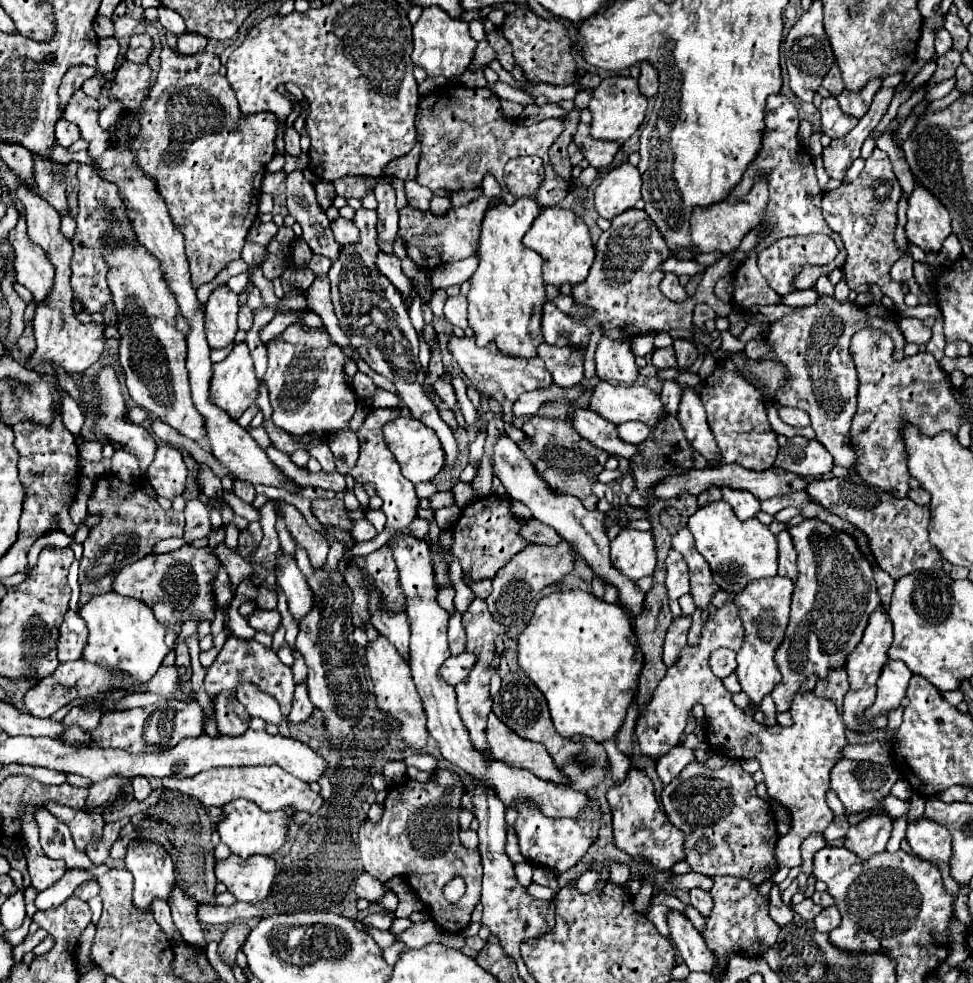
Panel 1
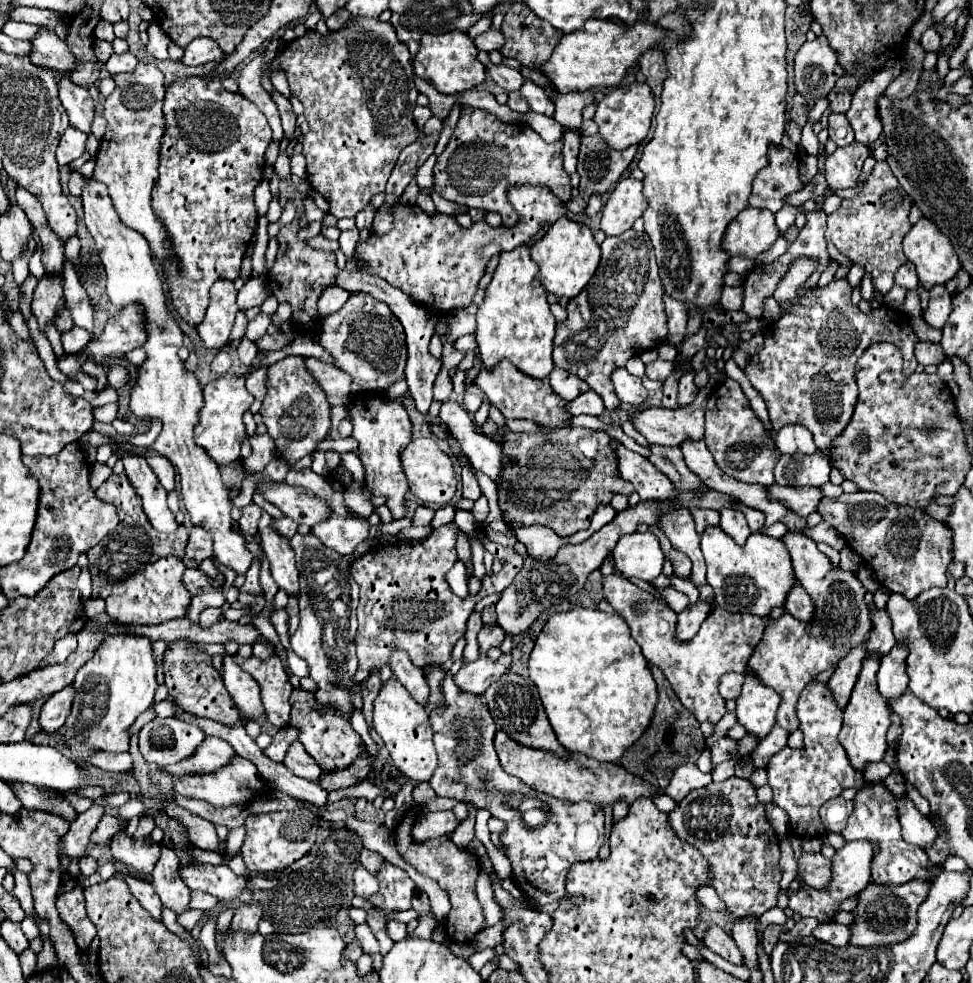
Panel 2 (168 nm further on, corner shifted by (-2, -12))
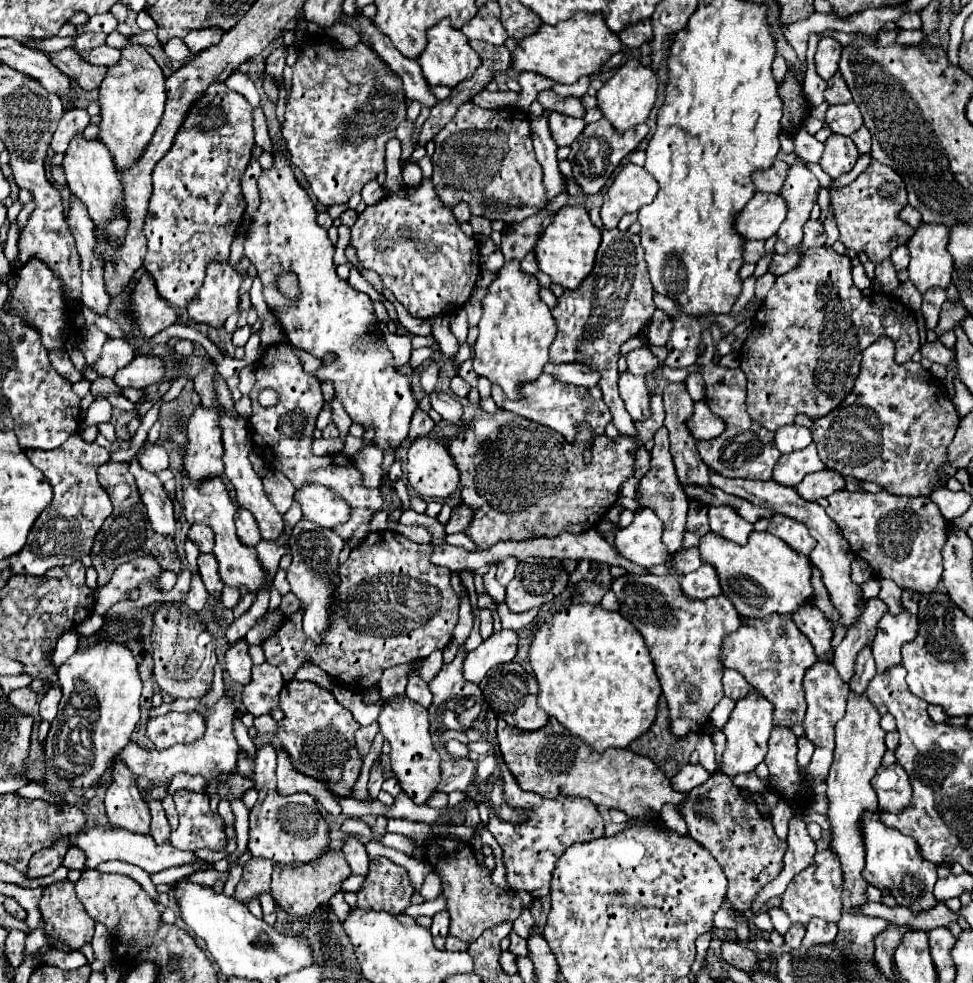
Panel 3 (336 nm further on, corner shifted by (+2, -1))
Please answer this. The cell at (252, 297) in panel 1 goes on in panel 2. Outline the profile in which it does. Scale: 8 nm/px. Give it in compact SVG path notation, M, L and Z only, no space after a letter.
M260 312L256 318L252 318L252 320L248 322L248 328L246 328L246 336L248 336L250 340L256 340L258 336L266 334L266 330L268 330L268 326L270 326L270 324L272 324L270 316Z

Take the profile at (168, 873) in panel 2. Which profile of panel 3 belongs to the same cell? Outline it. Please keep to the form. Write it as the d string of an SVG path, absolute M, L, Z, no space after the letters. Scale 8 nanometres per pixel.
M142 793L142 797L148 801L148 807L150 807L150 813L152 813L150 835L154 837L154 841L158 841L158 843L166 843L168 837L170 837L170 827L168 827L164 809L162 809L162 801L158 801L158 799L148 799L146 793Z

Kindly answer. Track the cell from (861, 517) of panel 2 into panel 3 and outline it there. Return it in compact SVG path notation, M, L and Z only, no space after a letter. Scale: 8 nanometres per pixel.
M834 493L826 513L840 527L852 553L868 561L880 579L892 579L900 589L932 593L942 575L942 545L946 519L928 497L898 497L880 493Z

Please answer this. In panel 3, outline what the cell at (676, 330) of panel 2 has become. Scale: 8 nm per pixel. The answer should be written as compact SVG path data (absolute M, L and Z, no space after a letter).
M656 309L654 315L652 315L652 321L648 325L648 339L650 339L650 345L660 345L664 347L666 341L670 337L670 319L664 311Z

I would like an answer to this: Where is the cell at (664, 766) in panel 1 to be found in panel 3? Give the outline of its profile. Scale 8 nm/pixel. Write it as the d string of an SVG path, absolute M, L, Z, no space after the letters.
M686 765L676 777L672 777L672 785L680 793L690 793L694 787L702 785L708 777L710 775L706 773L706 769L702 769L702 765Z

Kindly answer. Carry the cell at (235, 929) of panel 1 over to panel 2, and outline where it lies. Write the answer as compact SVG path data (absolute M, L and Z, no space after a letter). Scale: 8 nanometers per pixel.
M244 904L236 910L230 928L234 932L242 930L246 934L256 934L258 932L258 920L262 916L262 908L258 904Z

